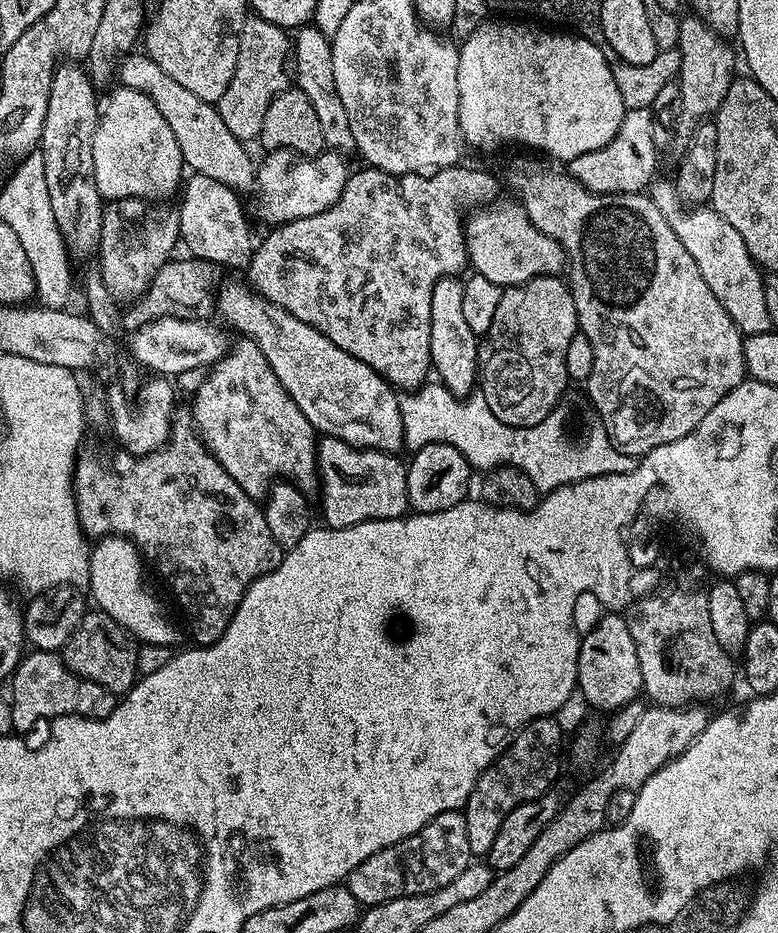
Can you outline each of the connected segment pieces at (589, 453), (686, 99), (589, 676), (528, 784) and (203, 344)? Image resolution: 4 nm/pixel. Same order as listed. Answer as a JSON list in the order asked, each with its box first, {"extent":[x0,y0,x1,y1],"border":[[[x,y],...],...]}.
[{"extent":[400,383,637,494],"border":[[[432,383],[405,391],[400,396],[404,442],[409,449],[415,450],[427,444],[449,444],[468,459],[473,469],[491,470],[501,466],[521,468],[542,494],[586,478],[626,474],[634,470],[637,457],[618,450],[604,429],[604,423],[598,418],[592,418],[581,430],[580,440],[572,440],[568,433],[568,412],[564,406],[555,408],[547,418],[538,422],[538,426],[515,428],[494,418],[494,410],[486,406],[483,394],[461,398],[444,387],[443,383]]]},{"extent":[676,14,734,118],"border":[[[694,14],[679,17],[680,29],[676,48],[681,52],[681,70],[678,81],[682,92],[682,106],[688,116],[696,118],[711,117],[722,106],[722,98],[726,98],[726,90],[730,90],[734,72],[734,51],[725,37],[720,36],[706,22],[702,22]]]},{"extent":[576,616,643,714],"border":[[[604,616],[580,638],[576,663],[576,686],[585,695],[589,709],[601,708],[604,714],[616,712],[643,693],[642,670],[638,666],[638,650],[630,638],[627,619]]]},{"extent":[462,716,566,857],"border":[[[552,716],[531,720],[517,732],[508,744],[508,749],[485,772],[480,773],[478,782],[474,790],[470,790],[470,798],[462,809],[473,857],[487,857],[490,846],[494,846],[494,837],[498,835],[498,826],[502,826],[502,818],[506,818],[514,806],[522,806],[522,802],[538,798],[555,785],[552,783],[560,776],[560,755],[564,752],[564,739],[566,733]]]},{"extent":[131,316,230,378],"border":[[[167,316],[161,320],[151,320],[137,332],[131,333],[132,354],[143,369],[160,378],[177,378],[183,372],[192,372],[195,368],[207,370],[218,363],[228,353],[230,340],[227,340],[212,324],[203,324],[203,319],[183,320],[177,316]]]}]

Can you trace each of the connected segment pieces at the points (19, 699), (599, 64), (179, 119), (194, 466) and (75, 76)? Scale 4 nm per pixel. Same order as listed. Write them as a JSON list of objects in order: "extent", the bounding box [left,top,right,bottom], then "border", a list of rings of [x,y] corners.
[{"extent":[11,651,118,734],"border":[[[29,651],[12,673],[11,684],[11,731],[16,734],[25,734],[39,720],[51,722],[57,716],[87,716],[90,720],[106,718],[116,709],[118,703],[117,696],[106,690],[106,686],[98,686],[98,682],[90,682],[74,674],[65,666],[63,655],[54,652]]]},{"extent":[458,23,626,162],"border":[[[492,23],[478,26],[478,30],[463,37],[459,45],[458,90],[463,143],[469,149],[481,148],[484,152],[494,151],[499,144],[525,144],[528,147],[525,149],[549,152],[560,162],[606,146],[606,142],[614,138],[626,109],[618,92],[613,65],[604,56],[604,48],[568,30],[543,32],[524,24]]]},{"extent":[118,54,256,194],"border":[[[128,54],[119,61],[118,80],[123,87],[146,94],[158,106],[158,114],[166,118],[174,138],[178,138],[178,150],[182,150],[185,165],[193,173],[216,178],[219,182],[244,194],[248,187],[256,184],[256,164],[248,157],[245,145],[230,132],[219,114],[217,105],[196,97],[186,86],[178,86],[158,62],[146,54]]]},{"extent":[72,419,286,646],"border":[[[177,419],[172,425],[172,432],[168,435],[168,443],[160,451],[151,452],[145,456],[135,456],[123,450],[116,450],[113,456],[107,456],[98,445],[85,443],[76,453],[76,470],[72,473],[72,488],[76,491],[76,509],[84,535],[89,538],[103,538],[117,534],[127,536],[140,549],[145,561],[153,560],[157,570],[160,571],[161,578],[168,580],[169,586],[172,587],[172,592],[176,595],[176,600],[180,603],[185,618],[188,619],[188,628],[192,631],[193,638],[196,639],[193,641],[197,645],[203,646],[218,642],[218,638],[222,638],[226,626],[232,621],[232,616],[236,613],[236,608],[242,602],[250,585],[260,576],[270,574],[284,561],[286,549],[278,546],[278,542],[274,542],[274,534],[270,534],[270,526],[266,526],[263,507],[257,501],[251,500],[246,494],[246,490],[242,490],[242,486],[238,486],[238,482],[234,482],[234,478],[230,478],[230,474],[226,474],[226,470],[222,470],[222,466],[212,457],[210,450],[200,440],[200,434],[196,431],[191,419]]]},{"extent":[38,62,106,260],"border":[[[62,62],[50,82],[50,106],[42,126],[38,151],[44,156],[46,193],[54,212],[54,221],[64,239],[67,253],[80,260],[97,255],[102,242],[102,218],[106,211],[94,178],[94,134],[98,92],[87,71],[79,63]]]}]

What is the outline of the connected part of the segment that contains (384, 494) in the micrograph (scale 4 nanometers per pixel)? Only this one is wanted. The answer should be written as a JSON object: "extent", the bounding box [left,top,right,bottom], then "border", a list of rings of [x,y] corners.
{"extent":[316,436,409,528],"border":[[[324,436],[316,445],[316,466],[320,474],[320,486],[318,489],[318,497],[320,496],[320,508],[324,511],[323,523],[329,528],[349,528],[355,524],[362,522],[370,522],[371,520],[399,520],[409,511],[408,491],[406,490],[406,478],[408,477],[408,469],[405,461],[399,455],[390,452],[380,452],[376,448],[356,448],[353,444],[342,442],[333,436]]]}

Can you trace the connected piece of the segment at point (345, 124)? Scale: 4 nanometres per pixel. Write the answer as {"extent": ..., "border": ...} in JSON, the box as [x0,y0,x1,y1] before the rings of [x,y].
{"extent":[291,26,355,154],"border":[[[301,26],[295,29],[291,41],[291,63],[294,65],[294,84],[310,98],[318,123],[322,126],[322,138],[325,149],[341,154],[355,153],[354,133],[350,130],[350,117],[346,114],[346,106],[342,106],[342,97],[338,95],[338,85],[334,83],[334,58],[332,42],[322,29],[315,26]]]}

